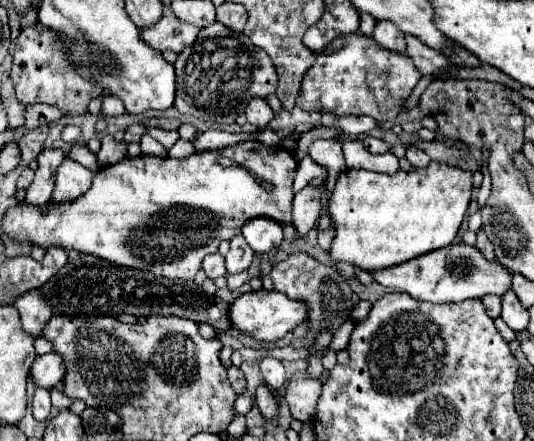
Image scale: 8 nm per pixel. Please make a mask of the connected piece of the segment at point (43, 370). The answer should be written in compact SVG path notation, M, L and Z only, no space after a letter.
M49 352L49 354L37 356L33 366L31 366L31 372L33 372L33 382L37 386L51 390L65 376L65 364L63 364L61 354Z

